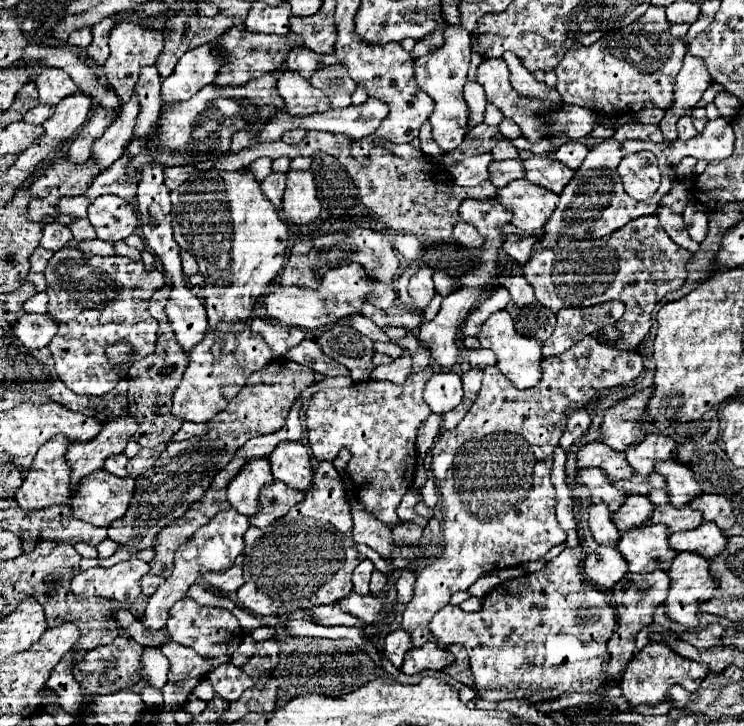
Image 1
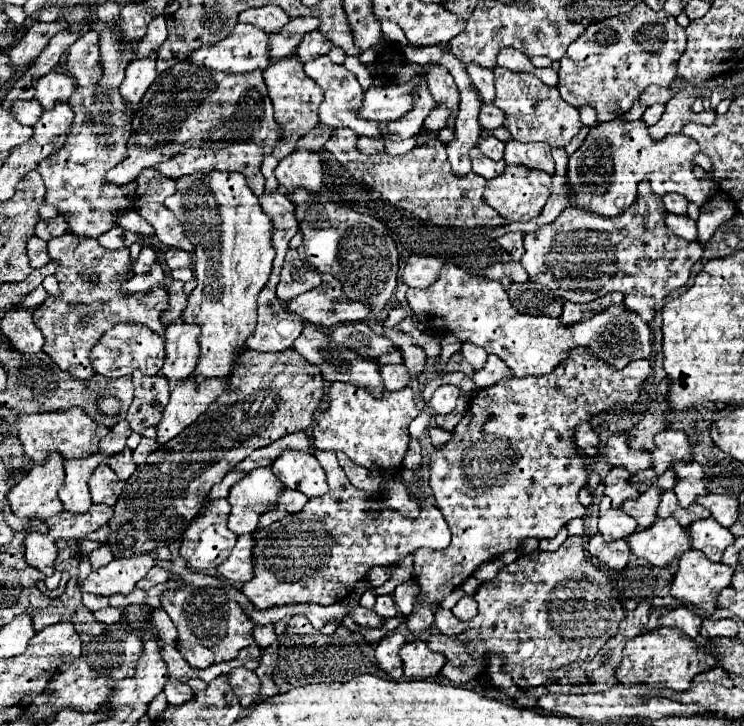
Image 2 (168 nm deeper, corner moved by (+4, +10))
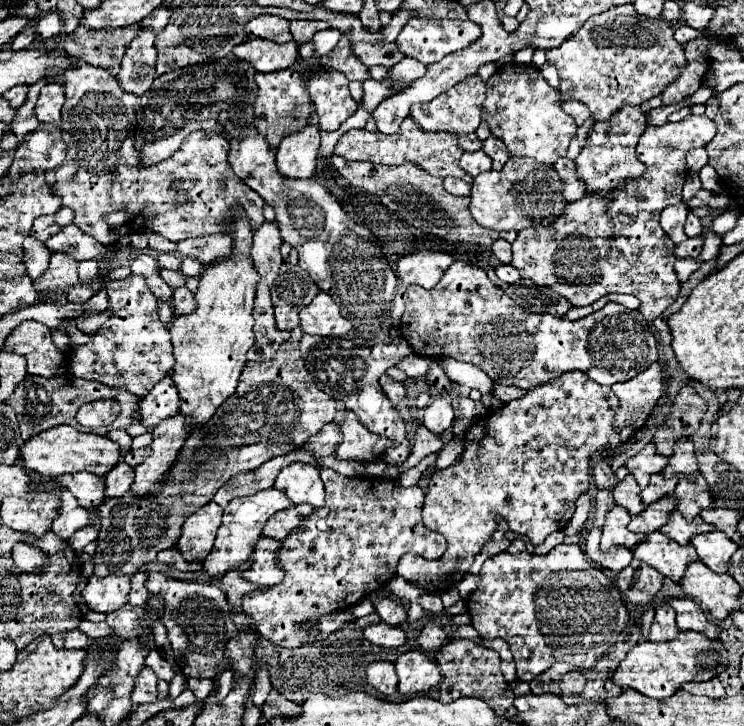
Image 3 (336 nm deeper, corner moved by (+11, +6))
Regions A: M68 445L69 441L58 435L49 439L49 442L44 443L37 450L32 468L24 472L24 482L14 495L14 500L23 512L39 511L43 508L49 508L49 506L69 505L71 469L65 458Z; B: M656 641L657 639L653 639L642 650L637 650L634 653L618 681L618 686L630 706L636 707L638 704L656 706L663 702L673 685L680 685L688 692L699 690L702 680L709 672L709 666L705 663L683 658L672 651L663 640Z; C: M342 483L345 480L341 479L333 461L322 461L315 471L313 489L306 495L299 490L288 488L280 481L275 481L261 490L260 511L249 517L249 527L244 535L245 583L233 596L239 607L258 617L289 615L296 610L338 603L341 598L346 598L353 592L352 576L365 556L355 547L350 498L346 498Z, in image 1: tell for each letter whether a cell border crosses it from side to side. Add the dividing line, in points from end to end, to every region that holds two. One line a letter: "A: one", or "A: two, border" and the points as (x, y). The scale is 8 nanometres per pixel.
A: one
B: one
C: two, border (305, 495), (301, 501), (269, 525), (264, 527), (249, 525)

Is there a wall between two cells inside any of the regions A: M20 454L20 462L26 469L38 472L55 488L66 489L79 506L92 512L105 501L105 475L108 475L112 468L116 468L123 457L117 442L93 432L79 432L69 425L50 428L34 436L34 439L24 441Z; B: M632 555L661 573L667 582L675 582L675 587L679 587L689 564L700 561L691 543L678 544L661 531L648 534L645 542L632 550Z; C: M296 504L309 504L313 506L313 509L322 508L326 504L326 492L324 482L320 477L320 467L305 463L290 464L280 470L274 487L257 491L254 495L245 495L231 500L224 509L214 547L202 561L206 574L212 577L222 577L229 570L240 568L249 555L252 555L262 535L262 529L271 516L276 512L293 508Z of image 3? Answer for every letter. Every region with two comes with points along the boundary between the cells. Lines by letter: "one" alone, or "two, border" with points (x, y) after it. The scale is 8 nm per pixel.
A: two, border (103, 477), (83, 470), (71, 474), (61, 474), (50, 481)
B: one
C: two, border (274, 486), (282, 491), (294, 504)

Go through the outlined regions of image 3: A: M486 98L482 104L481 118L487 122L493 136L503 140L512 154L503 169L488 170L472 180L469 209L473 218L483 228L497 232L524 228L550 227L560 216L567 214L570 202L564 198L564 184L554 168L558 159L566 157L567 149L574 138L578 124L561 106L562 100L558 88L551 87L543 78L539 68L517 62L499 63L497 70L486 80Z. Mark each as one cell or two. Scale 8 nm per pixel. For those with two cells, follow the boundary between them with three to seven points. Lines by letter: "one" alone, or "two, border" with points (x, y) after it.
A: two, border (512, 155), (527, 156), (539, 162), (553, 165)

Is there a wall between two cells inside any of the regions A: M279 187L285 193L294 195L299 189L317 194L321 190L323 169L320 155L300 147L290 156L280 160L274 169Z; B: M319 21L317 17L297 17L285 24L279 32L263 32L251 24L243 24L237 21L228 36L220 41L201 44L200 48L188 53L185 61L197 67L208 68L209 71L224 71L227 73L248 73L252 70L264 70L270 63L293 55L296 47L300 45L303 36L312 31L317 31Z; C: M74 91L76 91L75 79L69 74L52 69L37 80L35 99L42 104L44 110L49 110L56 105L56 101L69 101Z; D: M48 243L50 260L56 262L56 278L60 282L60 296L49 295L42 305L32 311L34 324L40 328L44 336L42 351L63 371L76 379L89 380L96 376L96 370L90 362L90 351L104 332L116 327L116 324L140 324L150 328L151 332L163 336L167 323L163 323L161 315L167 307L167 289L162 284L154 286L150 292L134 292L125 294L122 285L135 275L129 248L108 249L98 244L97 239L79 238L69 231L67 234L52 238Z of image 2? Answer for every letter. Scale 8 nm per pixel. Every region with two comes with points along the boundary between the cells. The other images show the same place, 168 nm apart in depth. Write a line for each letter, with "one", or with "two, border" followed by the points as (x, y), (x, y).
A: one
B: two, border (267, 33), (268, 59), (271, 62)
C: one
D: one

